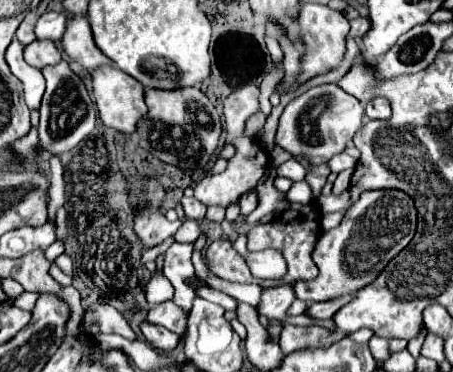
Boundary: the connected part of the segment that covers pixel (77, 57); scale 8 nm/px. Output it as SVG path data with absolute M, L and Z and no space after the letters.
M87 16L69 18L67 30L65 30L63 38L61 38L61 46L63 46L63 50L65 50L65 54L69 58L79 62L89 72L95 70L97 66L111 64L105 58L105 54L101 54L101 50L97 50L97 46L95 46Z

